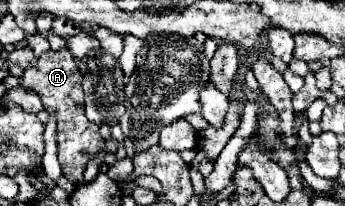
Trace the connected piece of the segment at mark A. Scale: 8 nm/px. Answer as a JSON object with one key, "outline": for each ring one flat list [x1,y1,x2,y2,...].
{"outline":[[68,48,40,56,38,62,32,68,28,68,24,72,24,76,20,78,20,88,38,94,42,104,44,104,44,110,58,124,58,128,56,128,58,160,60,160,64,176,72,184,84,184,84,170,86,170,88,160,96,152,100,152,100,148,104,146,104,140,98,132,98,126,92,124,84,114,84,106,86,106,84,98,86,96,84,96,84,90,82,90,82,80,84,80,84,76,82,76,80,68,74,62,74,56,70,54]]}

